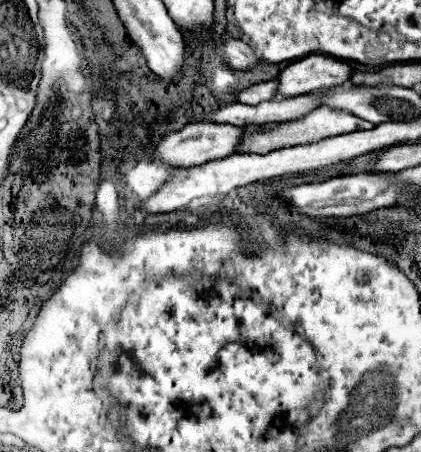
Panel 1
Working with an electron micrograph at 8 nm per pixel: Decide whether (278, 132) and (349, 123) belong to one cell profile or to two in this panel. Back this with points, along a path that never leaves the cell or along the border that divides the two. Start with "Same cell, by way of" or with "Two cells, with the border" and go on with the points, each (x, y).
Same cell, by way of (313, 121)

